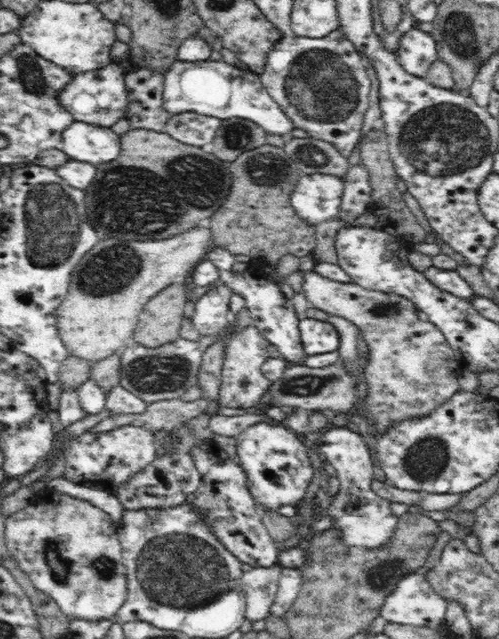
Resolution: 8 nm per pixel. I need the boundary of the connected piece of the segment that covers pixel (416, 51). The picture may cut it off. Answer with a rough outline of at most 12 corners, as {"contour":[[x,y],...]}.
{"contour":[[416,27],[394,53],[406,73],[427,79],[438,60],[434,37]]}

